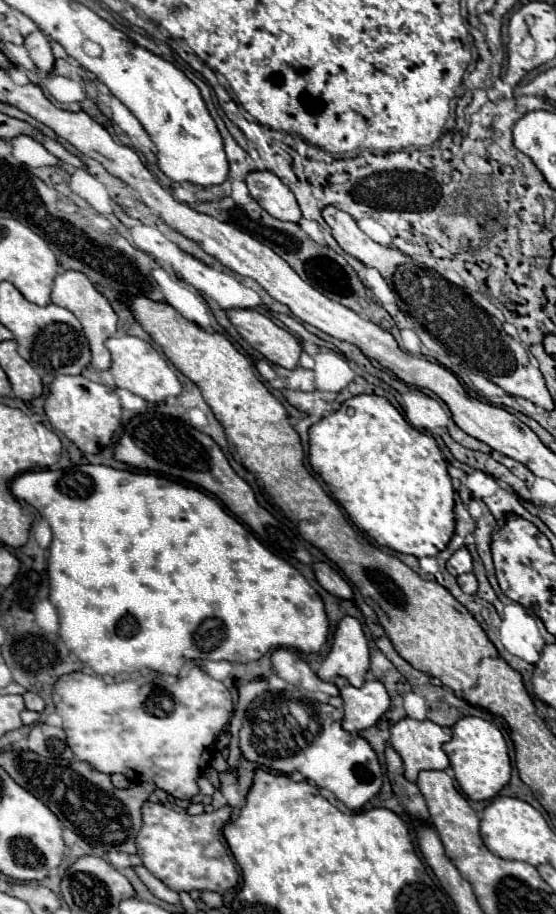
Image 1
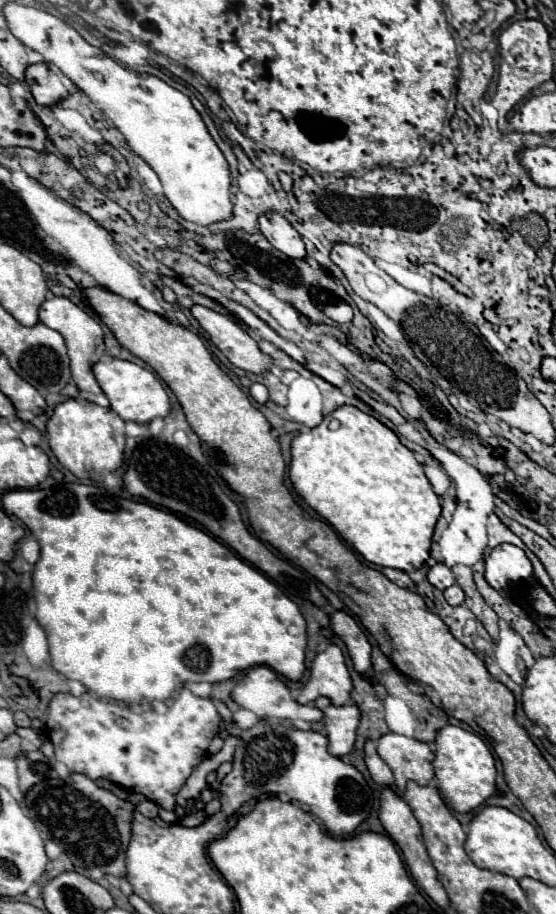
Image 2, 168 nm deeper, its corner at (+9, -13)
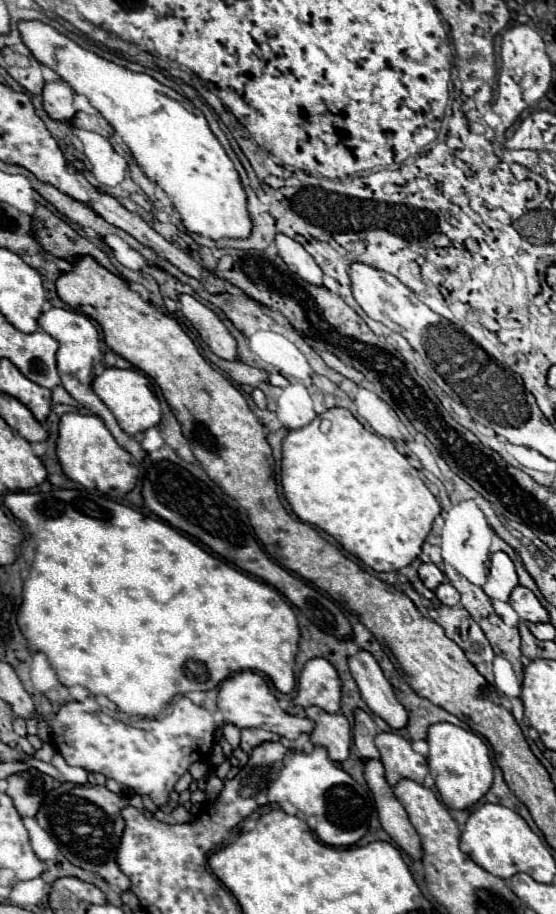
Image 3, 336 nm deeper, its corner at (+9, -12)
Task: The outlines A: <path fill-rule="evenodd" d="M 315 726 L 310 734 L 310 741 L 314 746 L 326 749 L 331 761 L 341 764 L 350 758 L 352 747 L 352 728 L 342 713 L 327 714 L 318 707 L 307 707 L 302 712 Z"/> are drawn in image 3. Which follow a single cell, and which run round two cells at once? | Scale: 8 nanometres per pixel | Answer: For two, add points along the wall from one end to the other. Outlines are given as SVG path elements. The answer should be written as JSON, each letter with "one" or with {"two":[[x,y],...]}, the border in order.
{"A":"one"}

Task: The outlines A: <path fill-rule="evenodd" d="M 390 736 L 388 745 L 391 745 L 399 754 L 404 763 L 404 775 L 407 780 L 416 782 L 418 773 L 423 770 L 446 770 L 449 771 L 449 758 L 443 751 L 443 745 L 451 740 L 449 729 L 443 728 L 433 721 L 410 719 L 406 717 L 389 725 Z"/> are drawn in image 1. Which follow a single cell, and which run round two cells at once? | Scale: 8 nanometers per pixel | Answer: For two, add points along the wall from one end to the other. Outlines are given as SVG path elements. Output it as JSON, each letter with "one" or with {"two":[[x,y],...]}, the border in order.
{"A":"one"}

